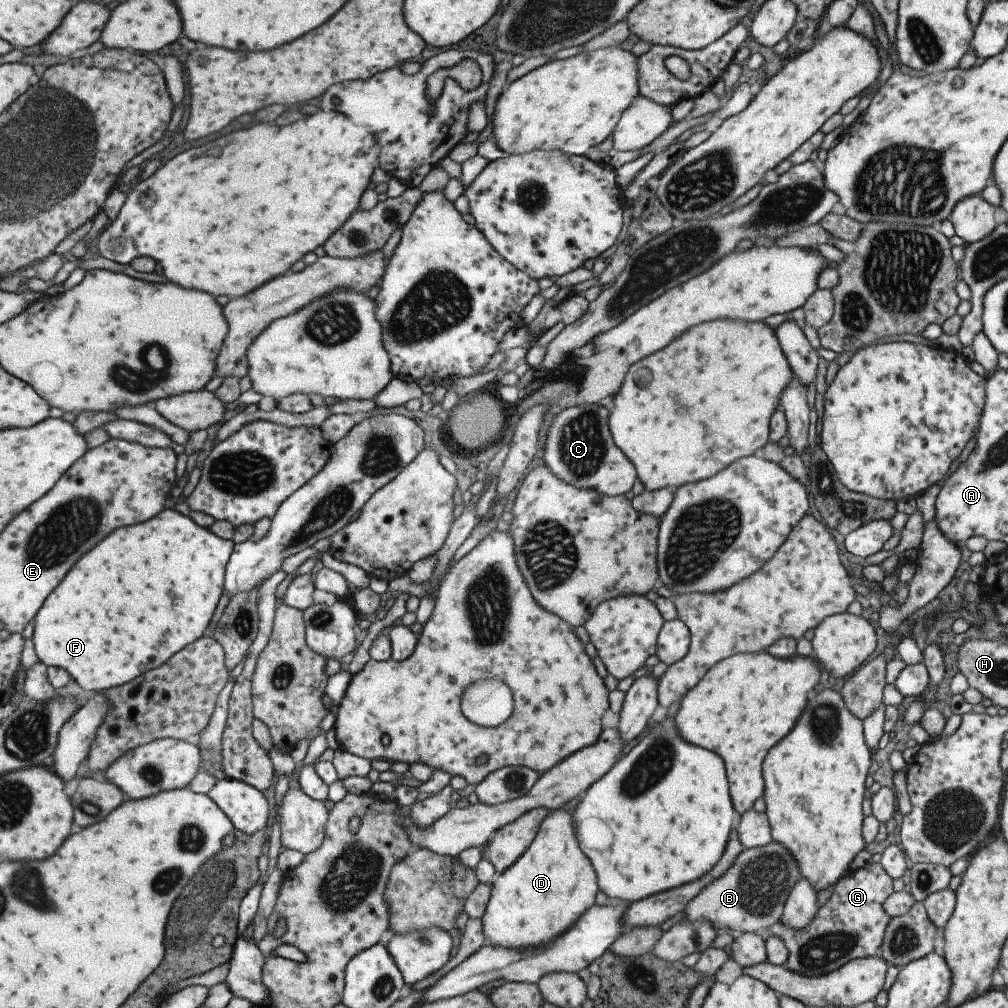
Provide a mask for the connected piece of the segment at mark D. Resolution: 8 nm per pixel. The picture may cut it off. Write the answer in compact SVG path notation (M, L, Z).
M564 806L553 810L541 820L531 844L517 857L517 860L491 880L490 895L482 914L481 928L488 944L504 948L537 948L549 944L577 922L577 918L593 906L598 886L595 872L587 856L579 850L573 834L572 810Z

